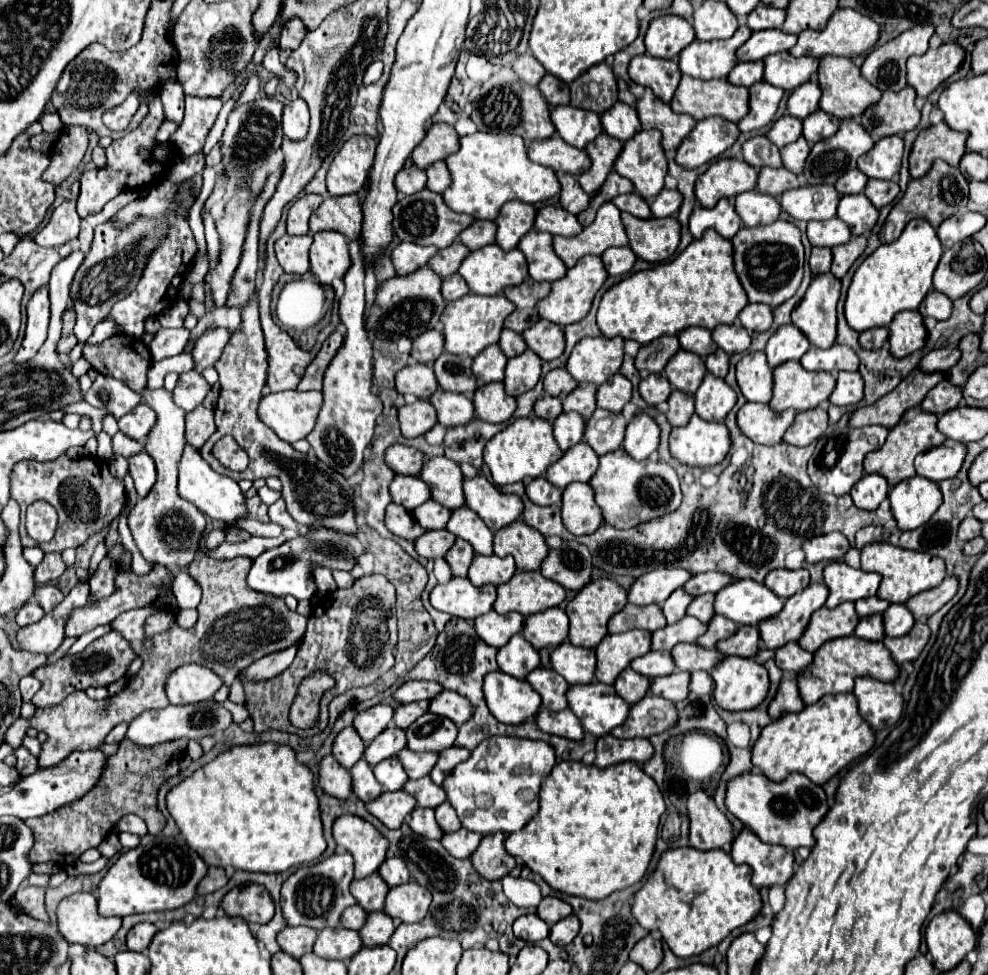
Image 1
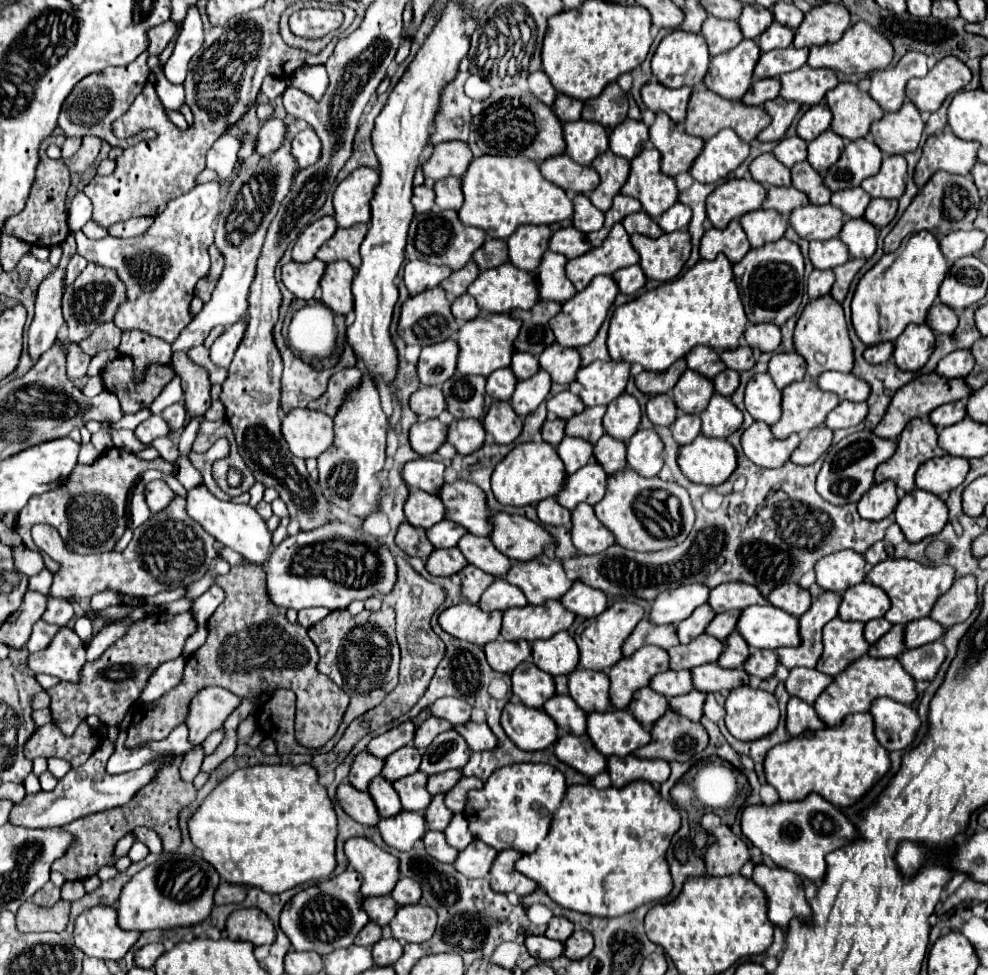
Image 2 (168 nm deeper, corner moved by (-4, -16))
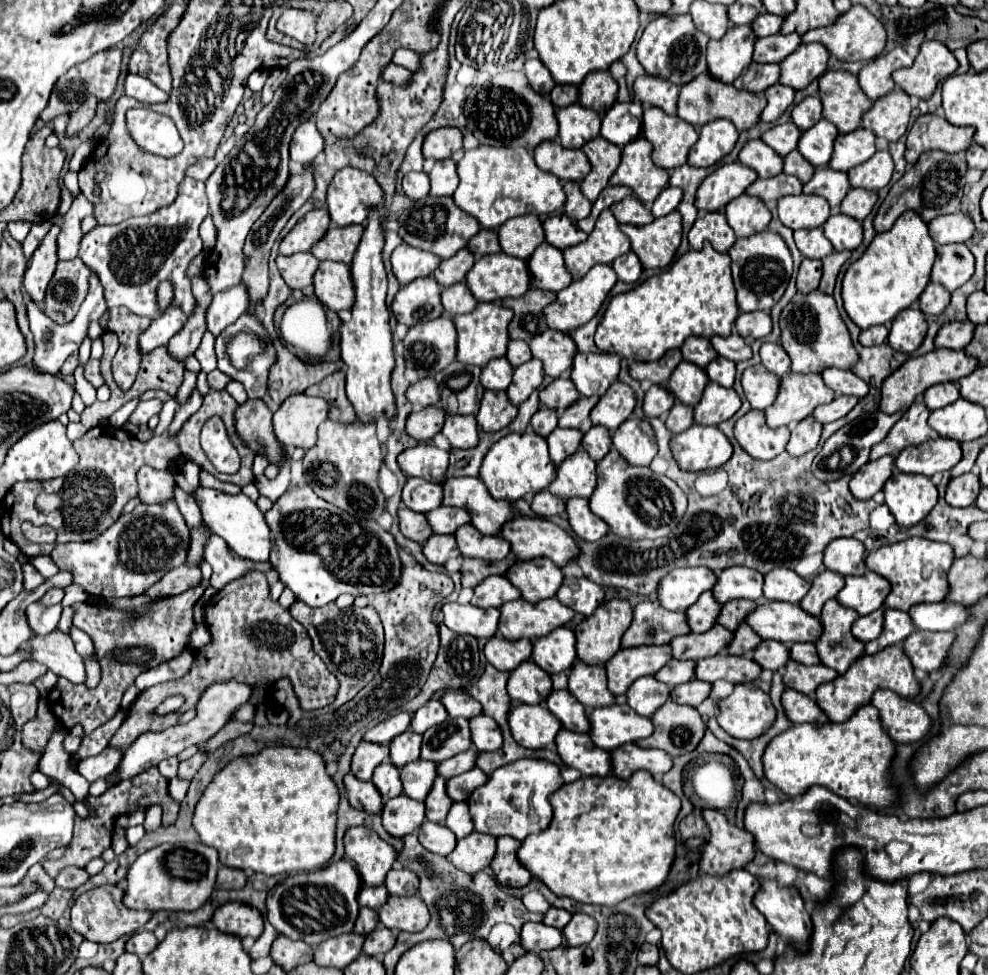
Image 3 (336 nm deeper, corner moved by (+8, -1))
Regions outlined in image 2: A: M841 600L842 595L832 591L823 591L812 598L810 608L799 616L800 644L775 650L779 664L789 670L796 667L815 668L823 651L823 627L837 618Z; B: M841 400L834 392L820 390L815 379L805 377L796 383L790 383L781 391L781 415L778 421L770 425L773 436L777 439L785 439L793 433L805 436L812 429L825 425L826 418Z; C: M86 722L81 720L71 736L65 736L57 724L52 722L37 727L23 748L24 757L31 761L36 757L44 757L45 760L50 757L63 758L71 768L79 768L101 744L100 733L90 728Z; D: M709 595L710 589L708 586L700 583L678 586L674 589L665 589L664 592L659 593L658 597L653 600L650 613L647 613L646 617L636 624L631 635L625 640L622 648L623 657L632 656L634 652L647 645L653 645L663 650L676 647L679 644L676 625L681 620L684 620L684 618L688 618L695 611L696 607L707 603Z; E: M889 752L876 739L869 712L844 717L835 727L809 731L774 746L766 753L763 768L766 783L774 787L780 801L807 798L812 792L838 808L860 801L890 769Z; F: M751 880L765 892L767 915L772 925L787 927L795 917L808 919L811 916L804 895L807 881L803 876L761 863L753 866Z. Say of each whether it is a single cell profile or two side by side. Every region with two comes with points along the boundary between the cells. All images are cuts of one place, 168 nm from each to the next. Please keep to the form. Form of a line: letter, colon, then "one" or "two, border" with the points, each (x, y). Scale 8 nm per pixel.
A: one
B: one
C: one
D: two, border (646, 616), (652, 623), (670, 623), (675, 625)
E: one
F: one

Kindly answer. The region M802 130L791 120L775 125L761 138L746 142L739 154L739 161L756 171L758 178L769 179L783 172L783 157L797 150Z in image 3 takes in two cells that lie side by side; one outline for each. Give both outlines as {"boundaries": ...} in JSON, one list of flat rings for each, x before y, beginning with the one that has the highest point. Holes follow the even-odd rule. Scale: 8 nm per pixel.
{"boundaries":[[[791,120,784,125,775,125,769,131,761,135,762,141,772,147,782,158,786,157,792,150,797,150,798,140,802,130]],[[762,138,746,142,740,151,738,162,751,167,760,179,769,179,783,172,782,156,766,145]]]}

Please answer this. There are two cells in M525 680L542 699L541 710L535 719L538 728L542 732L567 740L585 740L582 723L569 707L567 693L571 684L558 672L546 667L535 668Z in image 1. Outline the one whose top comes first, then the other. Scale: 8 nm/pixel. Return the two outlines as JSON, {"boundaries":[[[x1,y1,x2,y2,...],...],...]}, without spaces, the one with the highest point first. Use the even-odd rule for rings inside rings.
{"boundaries":[[[535,668,525,680,540,694,542,707,554,712,569,708,567,693,571,684,552,668]],[[541,707,539,715,536,716,538,728,547,734,560,736,572,741,585,740,585,731,580,719,569,708,554,712]]]}

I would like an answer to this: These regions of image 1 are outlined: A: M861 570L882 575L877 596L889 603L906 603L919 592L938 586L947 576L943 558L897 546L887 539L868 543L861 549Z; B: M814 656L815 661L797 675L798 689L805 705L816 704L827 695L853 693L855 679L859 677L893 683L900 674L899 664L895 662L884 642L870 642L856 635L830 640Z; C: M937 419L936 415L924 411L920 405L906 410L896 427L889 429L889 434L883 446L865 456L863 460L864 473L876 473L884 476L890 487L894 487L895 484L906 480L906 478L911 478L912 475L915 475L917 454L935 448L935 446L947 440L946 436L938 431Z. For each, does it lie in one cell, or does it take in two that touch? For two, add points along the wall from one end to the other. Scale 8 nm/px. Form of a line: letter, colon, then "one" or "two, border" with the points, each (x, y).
A: one
B: one
C: one

